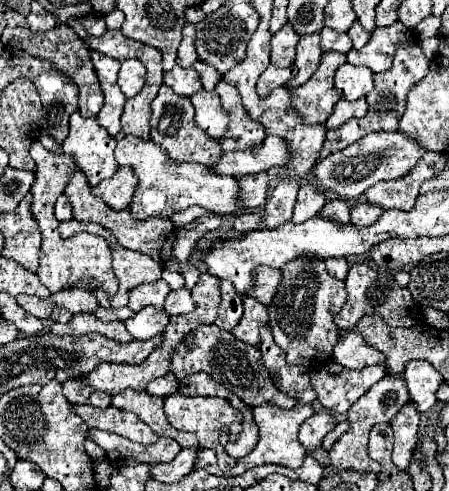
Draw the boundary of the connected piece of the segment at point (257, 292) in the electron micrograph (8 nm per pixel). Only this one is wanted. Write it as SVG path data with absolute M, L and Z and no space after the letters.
M260 265L254 269L254 285L252 285L252 289L248 289L246 295L258 299L264 305L270 305L278 283L280 283L280 271Z

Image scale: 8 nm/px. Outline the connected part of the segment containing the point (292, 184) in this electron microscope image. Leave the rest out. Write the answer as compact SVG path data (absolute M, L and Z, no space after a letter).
M284 179L270 195L270 199L264 205L264 221L266 227L278 227L284 221L290 221L292 209L296 205L296 193L298 193L298 181L296 179Z

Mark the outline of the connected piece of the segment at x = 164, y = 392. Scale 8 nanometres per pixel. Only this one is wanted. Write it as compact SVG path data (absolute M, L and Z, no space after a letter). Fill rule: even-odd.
M172 375L158 377L158 379L150 381L148 387L146 387L146 391L154 393L154 395L158 395L158 397L168 397L168 395L172 395L176 389L178 389L178 381L176 381L176 377L172 377Z

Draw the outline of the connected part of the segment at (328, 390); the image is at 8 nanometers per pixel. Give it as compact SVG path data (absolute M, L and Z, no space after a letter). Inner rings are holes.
M384 365L364 367L358 371L342 369L342 373L328 373L326 369L316 369L312 373L312 385L324 409L346 415L348 409L382 377Z

